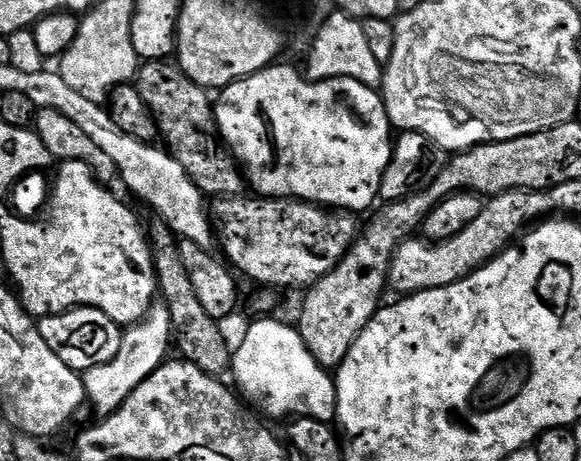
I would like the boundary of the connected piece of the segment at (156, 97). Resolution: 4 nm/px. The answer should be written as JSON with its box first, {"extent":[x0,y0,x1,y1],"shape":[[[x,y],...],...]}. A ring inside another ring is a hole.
{"extent":[135,60,247,198],"shape":[[[169,60],[142,63],[137,69],[135,86],[149,108],[149,113],[157,121],[163,140],[165,136],[164,143],[168,151],[173,153],[179,166],[187,170],[191,182],[195,182],[201,192],[220,198],[240,196],[246,191],[247,181],[228,144],[221,138],[215,104],[206,89],[199,87],[180,66]]]}

